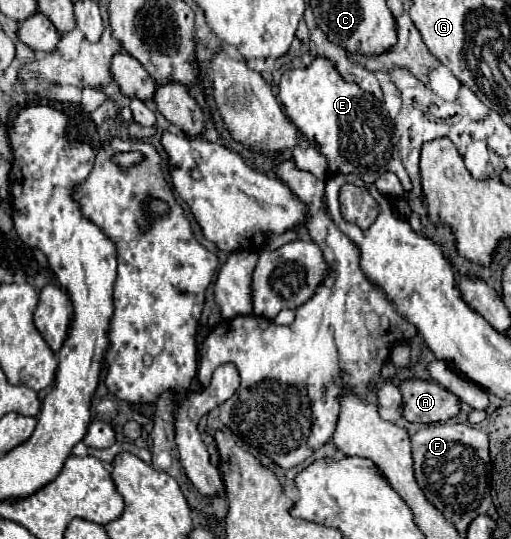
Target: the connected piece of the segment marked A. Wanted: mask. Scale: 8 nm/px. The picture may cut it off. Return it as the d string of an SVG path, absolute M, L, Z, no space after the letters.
M410 379L400 385L404 419L412 423L440 423L460 413L460 399L436 381Z

